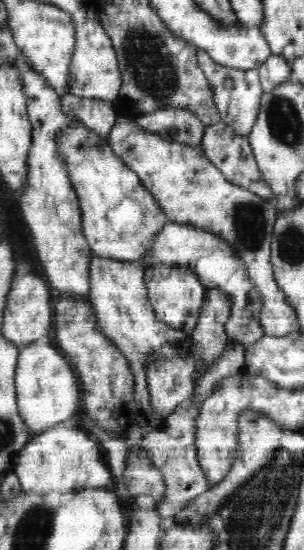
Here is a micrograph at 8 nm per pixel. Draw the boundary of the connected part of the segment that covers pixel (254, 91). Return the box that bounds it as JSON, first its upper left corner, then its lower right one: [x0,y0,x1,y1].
[198,49,264,136]

